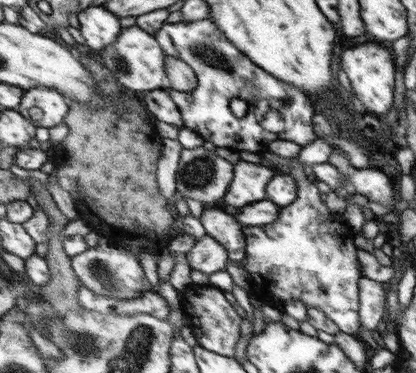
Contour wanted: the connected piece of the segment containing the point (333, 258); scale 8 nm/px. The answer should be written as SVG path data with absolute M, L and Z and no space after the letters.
M269 149L263 154L270 160L282 162L290 166L291 175L298 179L298 198L294 203L282 208L280 218L275 222L259 225L244 226L244 235L247 239L246 258L243 260L243 268L248 272L254 285L274 285L280 283L280 297L272 301L264 301L264 305L278 308L278 303L284 301L300 301L306 307L316 308L322 311L326 318L334 323L339 332L355 336L361 328L361 293L360 282L362 271L360 271L360 261L356 254L359 231L350 227L349 223L342 217L341 213L330 211L324 203L324 194L316 189L314 179L308 180L304 165L295 159L279 157Z

